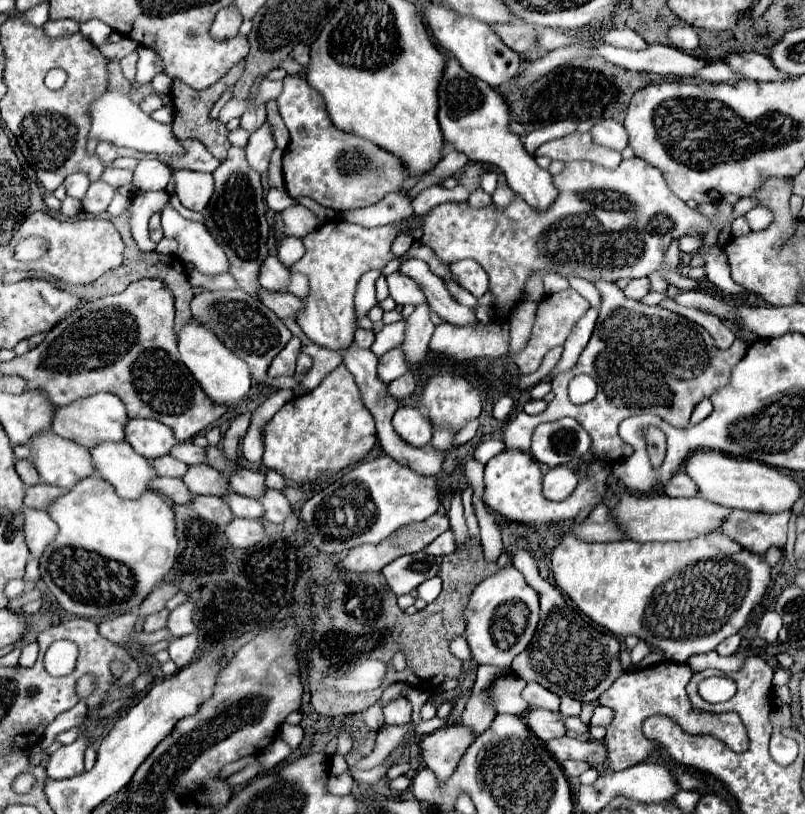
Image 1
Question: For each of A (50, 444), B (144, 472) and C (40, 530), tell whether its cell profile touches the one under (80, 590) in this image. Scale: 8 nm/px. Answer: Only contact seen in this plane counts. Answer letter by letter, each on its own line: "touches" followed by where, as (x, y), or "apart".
A: touches (79, 480)
B: touches (115, 490)
C: touches (56, 533)

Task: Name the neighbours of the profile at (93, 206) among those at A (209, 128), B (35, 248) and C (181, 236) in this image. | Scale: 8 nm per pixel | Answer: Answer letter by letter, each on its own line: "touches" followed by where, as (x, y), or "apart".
A: apart
B: apart
C: apart

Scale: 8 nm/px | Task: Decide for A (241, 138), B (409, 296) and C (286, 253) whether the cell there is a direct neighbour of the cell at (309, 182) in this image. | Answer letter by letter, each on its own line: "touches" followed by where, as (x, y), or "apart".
A: apart
B: apart
C: apart

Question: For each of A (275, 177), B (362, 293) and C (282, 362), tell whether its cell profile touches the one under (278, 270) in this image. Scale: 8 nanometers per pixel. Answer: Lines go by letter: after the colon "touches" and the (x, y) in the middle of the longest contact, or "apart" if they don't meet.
A: apart
B: apart
C: apart

